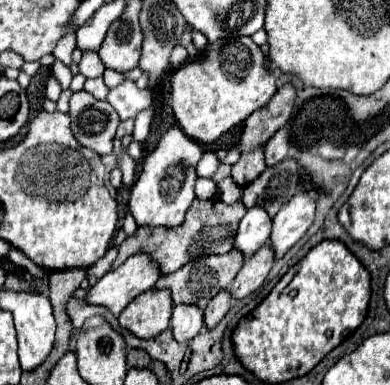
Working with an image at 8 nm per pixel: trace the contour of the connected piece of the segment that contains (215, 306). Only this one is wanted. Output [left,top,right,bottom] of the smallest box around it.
[204,289,232,327]

